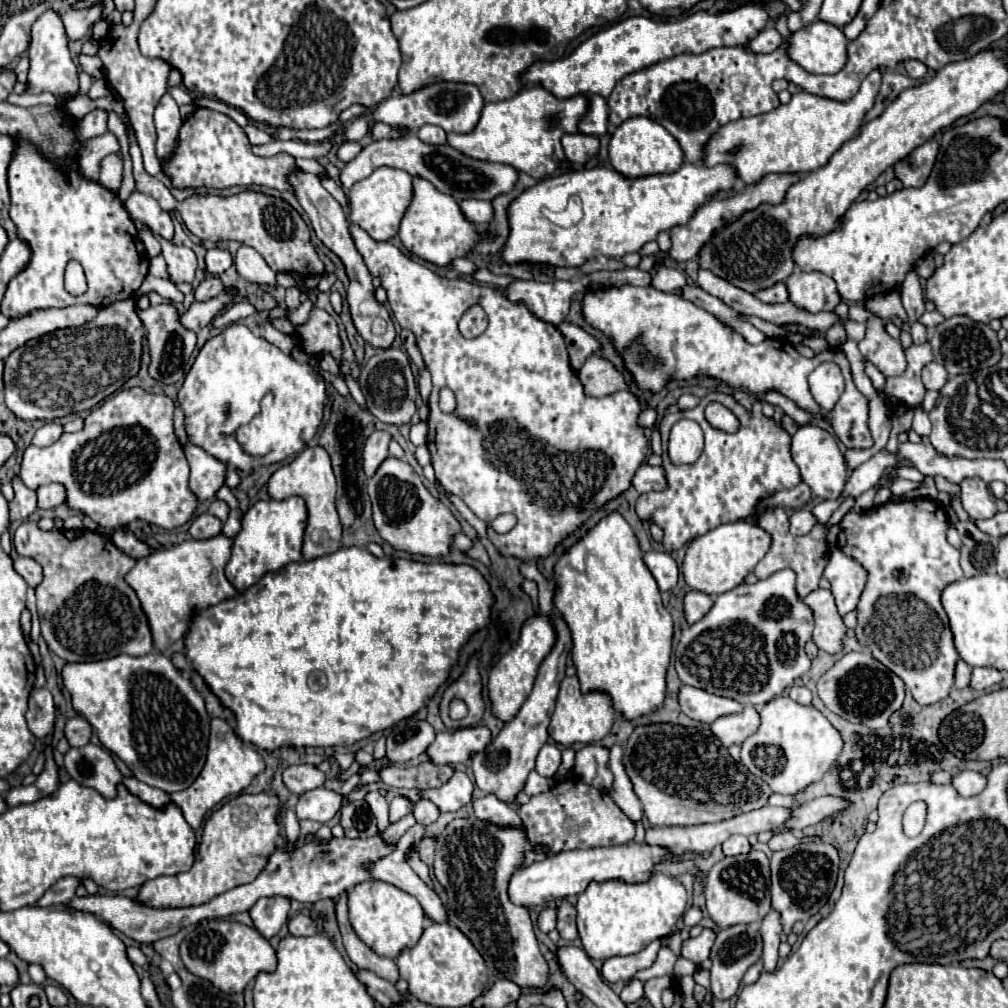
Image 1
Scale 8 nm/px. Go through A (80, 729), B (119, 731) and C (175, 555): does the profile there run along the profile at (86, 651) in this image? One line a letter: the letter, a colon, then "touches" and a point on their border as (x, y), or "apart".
A: apart
B: touches (110, 657)
C: touches (139, 604)

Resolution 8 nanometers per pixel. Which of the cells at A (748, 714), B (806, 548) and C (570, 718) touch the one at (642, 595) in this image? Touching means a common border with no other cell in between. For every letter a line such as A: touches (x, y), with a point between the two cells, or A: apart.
A: apart
B: apart
C: touches (595, 691)

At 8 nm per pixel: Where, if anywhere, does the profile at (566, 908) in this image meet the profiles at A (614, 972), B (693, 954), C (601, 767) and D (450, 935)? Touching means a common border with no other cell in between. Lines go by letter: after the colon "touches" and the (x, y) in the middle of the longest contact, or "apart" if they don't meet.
A: apart
B: apart
C: apart
D: apart

